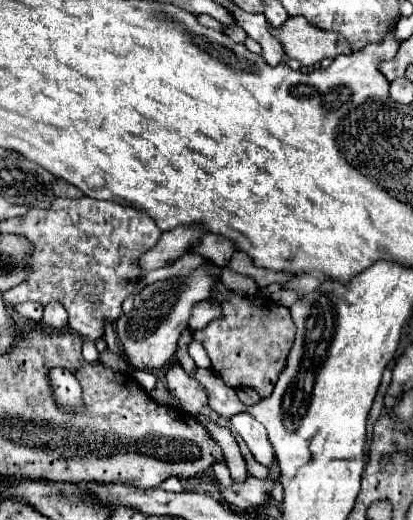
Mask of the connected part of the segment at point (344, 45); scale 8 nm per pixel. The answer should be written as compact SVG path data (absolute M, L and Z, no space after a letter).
M290 17L282 29L270 27L270 33L282 41L290 59L298 59L306 67L316 65L322 59L334 59L338 55L352 53L350 43L342 35L318 29L304 17Z

